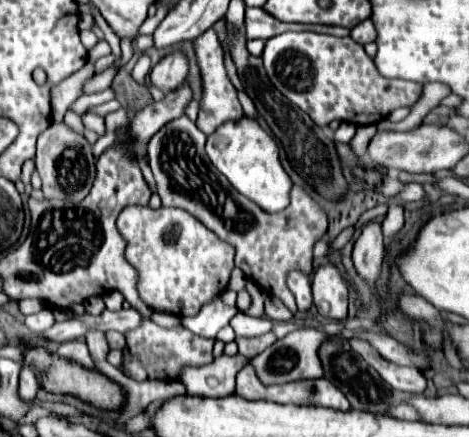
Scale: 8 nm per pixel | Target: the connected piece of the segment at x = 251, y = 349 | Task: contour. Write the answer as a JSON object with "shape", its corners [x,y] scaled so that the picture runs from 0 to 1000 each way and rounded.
{"shape":[[[580,757],[561,764],[561,769],[539,773],[507,773],[501,780],[507,789],[507,803],[514,805],[514,815],[522,815],[527,824],[544,819],[548,810],[557,810],[565,796],[574,796],[582,783],[591,778],[591,769]]]}

